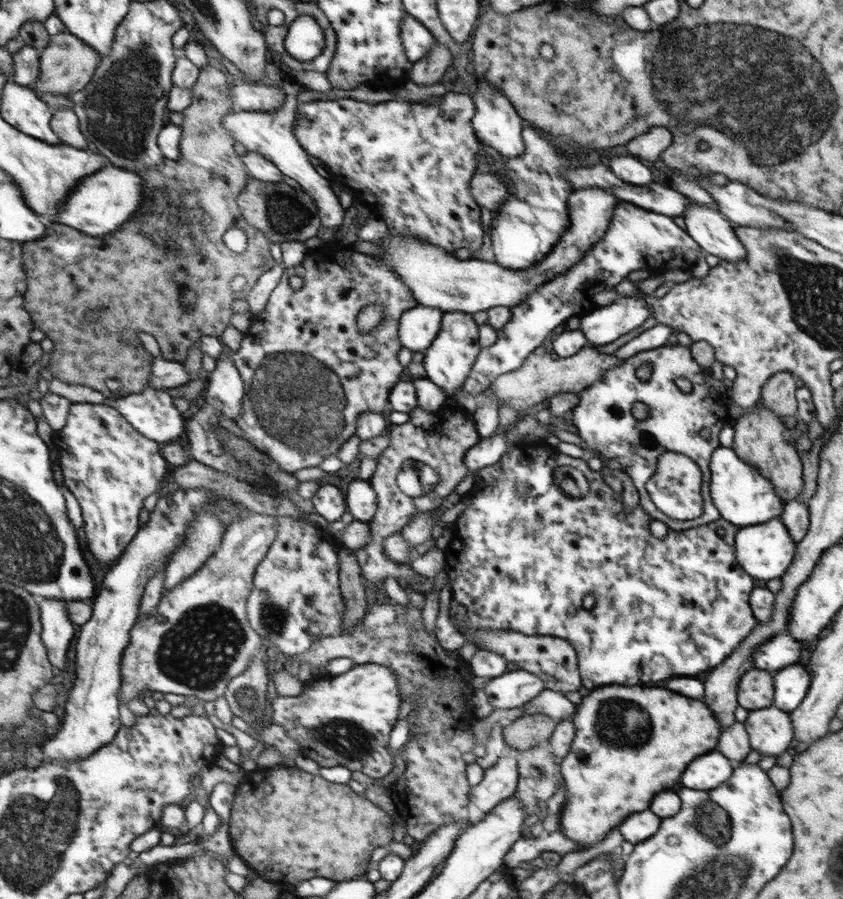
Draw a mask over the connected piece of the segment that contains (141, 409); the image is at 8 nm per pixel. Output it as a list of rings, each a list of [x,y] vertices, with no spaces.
[[[150,385],[141,393],[128,394],[128,396],[112,400],[108,397],[104,405],[116,408],[124,418],[129,419],[139,431],[142,431],[142,434],[164,444],[175,442],[174,440],[178,440],[186,434],[184,428],[186,428],[186,421],[189,418],[180,412],[174,398],[167,389],[159,389]]]

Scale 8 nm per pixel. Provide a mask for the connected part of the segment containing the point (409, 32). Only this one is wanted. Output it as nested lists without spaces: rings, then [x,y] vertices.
[[[404,14],[400,24],[400,37],[402,37],[404,53],[410,62],[418,62],[432,52],[435,38],[428,28],[418,22],[412,14]]]

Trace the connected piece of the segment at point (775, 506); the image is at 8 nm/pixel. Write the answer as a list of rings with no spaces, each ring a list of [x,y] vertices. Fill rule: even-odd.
[[[718,447],[718,454],[713,454],[710,465],[712,481],[710,495],[712,503],[720,511],[720,518],[734,523],[734,526],[747,527],[779,518],[786,511],[786,502],[774,489],[773,483],[765,478],[752,463],[747,463],[733,447]]]

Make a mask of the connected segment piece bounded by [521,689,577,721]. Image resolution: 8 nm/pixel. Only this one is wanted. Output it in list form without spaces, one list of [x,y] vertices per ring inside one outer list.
[[[545,689],[537,698],[524,705],[521,710],[524,715],[541,713],[550,718],[563,721],[573,717],[577,706],[570,703],[562,693]]]

